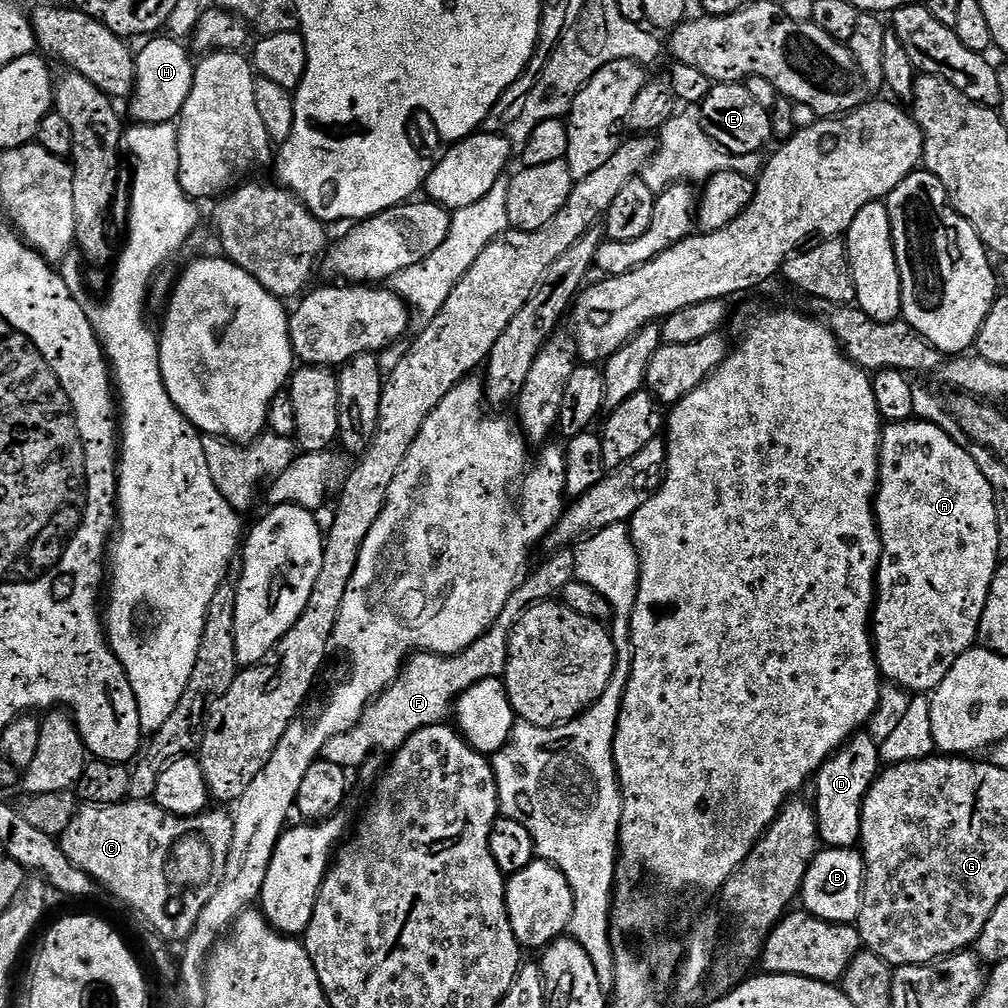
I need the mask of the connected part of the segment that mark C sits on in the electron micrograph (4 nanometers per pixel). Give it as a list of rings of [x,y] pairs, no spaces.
[[[128,800],[104,807],[81,807],[58,843],[78,870],[90,874],[101,889],[113,892],[122,903],[129,904],[158,935],[183,942],[194,930],[206,902],[220,889],[233,838],[234,822],[229,813],[209,810],[197,816],[175,816],[154,802]]]

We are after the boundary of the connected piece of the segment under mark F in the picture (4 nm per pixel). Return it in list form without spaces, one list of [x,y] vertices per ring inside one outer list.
[[[560,546],[555,551],[556,553],[549,560],[541,562],[540,569],[537,572],[536,569],[529,571],[528,577],[522,582],[522,586],[518,586],[518,590],[514,590],[514,594],[510,594],[510,598],[506,602],[502,612],[498,614],[498,618],[471,646],[461,652],[454,653],[453,656],[446,657],[437,656],[435,652],[415,653],[405,663],[396,681],[382,695],[377,696],[369,704],[368,709],[362,714],[360,721],[350,730],[346,730],[342,734],[330,738],[330,742],[326,742],[322,758],[326,762],[332,762],[344,769],[353,770],[353,768],[359,769],[368,760],[380,754],[376,752],[394,754],[404,745],[406,738],[410,738],[418,730],[422,730],[426,726],[445,723],[453,715],[456,701],[460,699],[463,692],[470,690],[470,686],[474,686],[483,680],[494,680],[503,677],[506,670],[506,662],[508,661],[508,639],[514,630],[516,619],[520,617],[520,613],[533,604],[543,604],[551,601],[575,577],[575,554],[573,549],[568,546]]]

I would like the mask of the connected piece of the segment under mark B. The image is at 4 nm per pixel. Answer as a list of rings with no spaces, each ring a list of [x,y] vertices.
[[[829,848],[817,851],[800,882],[798,895],[803,911],[831,924],[855,925],[864,889],[864,858],[856,848]]]

